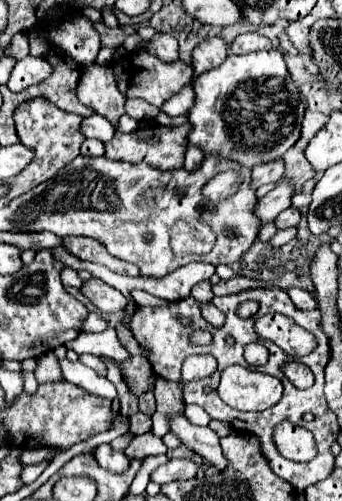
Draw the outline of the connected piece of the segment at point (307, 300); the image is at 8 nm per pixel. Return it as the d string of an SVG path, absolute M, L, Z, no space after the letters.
M289 289L287 291L287 295L291 297L291 301L293 301L293 305L297 307L297 309L315 309L317 307L317 301L313 299L313 295L309 293L309 291L303 291L303 289Z

